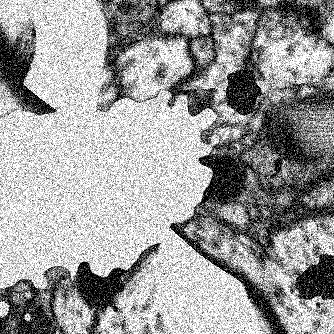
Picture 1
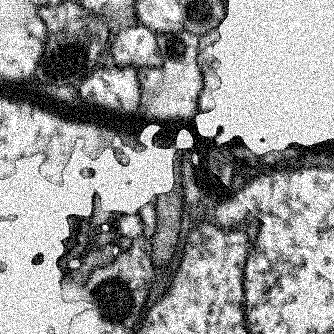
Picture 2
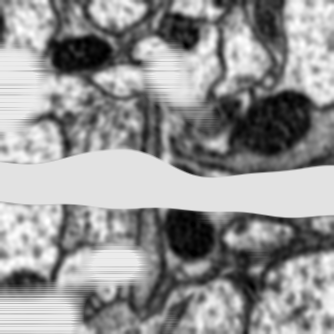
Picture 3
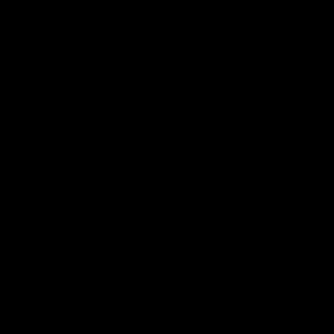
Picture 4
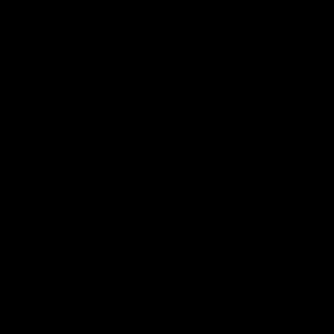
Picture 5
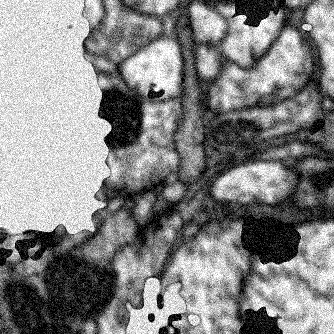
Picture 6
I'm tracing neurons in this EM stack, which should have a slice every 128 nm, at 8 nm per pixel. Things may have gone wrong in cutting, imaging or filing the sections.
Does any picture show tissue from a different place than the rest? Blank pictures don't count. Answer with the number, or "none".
none

